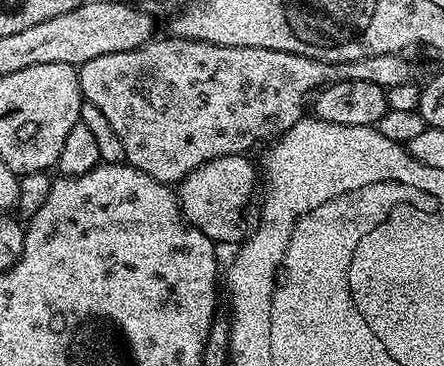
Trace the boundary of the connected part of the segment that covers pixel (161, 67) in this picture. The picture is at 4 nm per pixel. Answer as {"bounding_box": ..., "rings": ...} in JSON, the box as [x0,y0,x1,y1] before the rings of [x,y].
{"bounding_box":[79,36,414,184],"rings":[[[171,36],[157,37],[148,42],[145,46],[134,48],[130,52],[110,52],[110,56],[94,56],[94,60],[86,60],[79,66],[80,92],[83,101],[94,104],[94,108],[99,108],[110,120],[114,132],[118,135],[118,140],[122,140],[122,152],[124,161],[128,165],[146,172],[146,176],[154,176],[154,180],[178,184],[194,168],[214,160],[218,156],[234,156],[235,154],[247,155],[248,150],[255,148],[259,142],[263,144],[271,143],[273,140],[285,134],[294,124],[298,124],[300,119],[305,117],[306,110],[304,105],[309,105],[310,96],[315,95],[316,91],[328,86],[332,82],[342,80],[366,80],[370,84],[383,86],[385,90],[394,88],[398,84],[406,84],[413,81],[414,75],[410,67],[404,63],[405,55],[387,54],[386,56],[370,56],[366,60],[350,60],[349,62],[323,62],[310,56],[302,56],[294,52],[278,52],[274,48],[246,48],[245,46],[223,46],[222,44],[210,44],[209,42],[199,42],[198,40],[186,40],[185,38],[173,38]]]}

